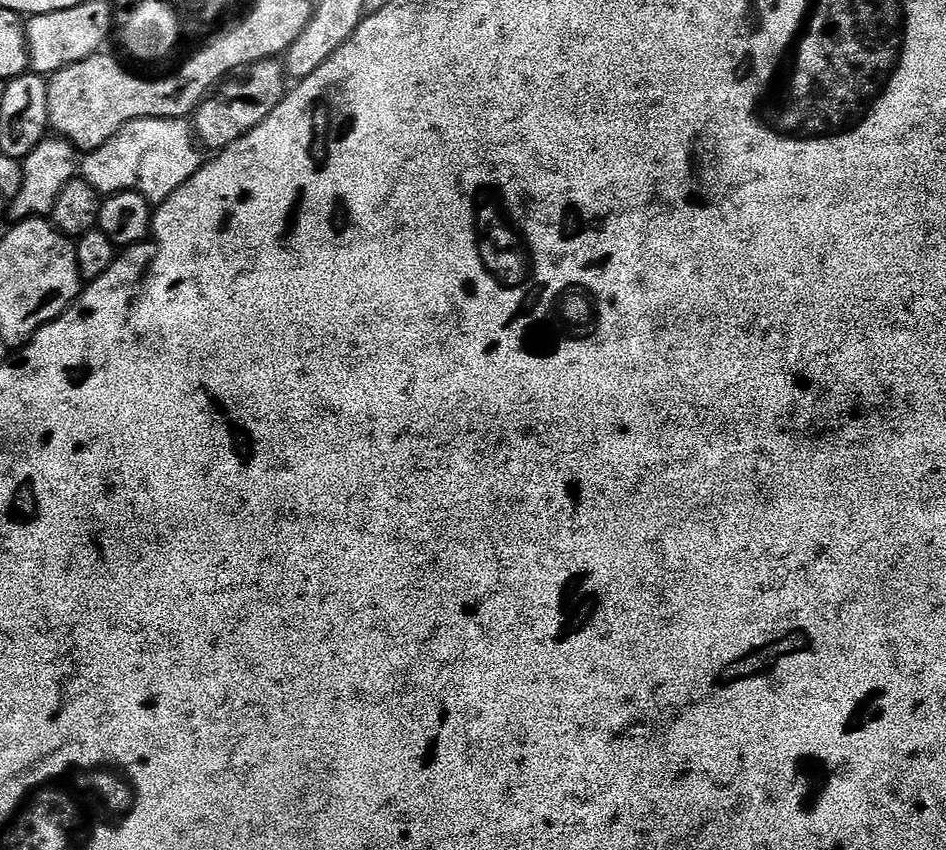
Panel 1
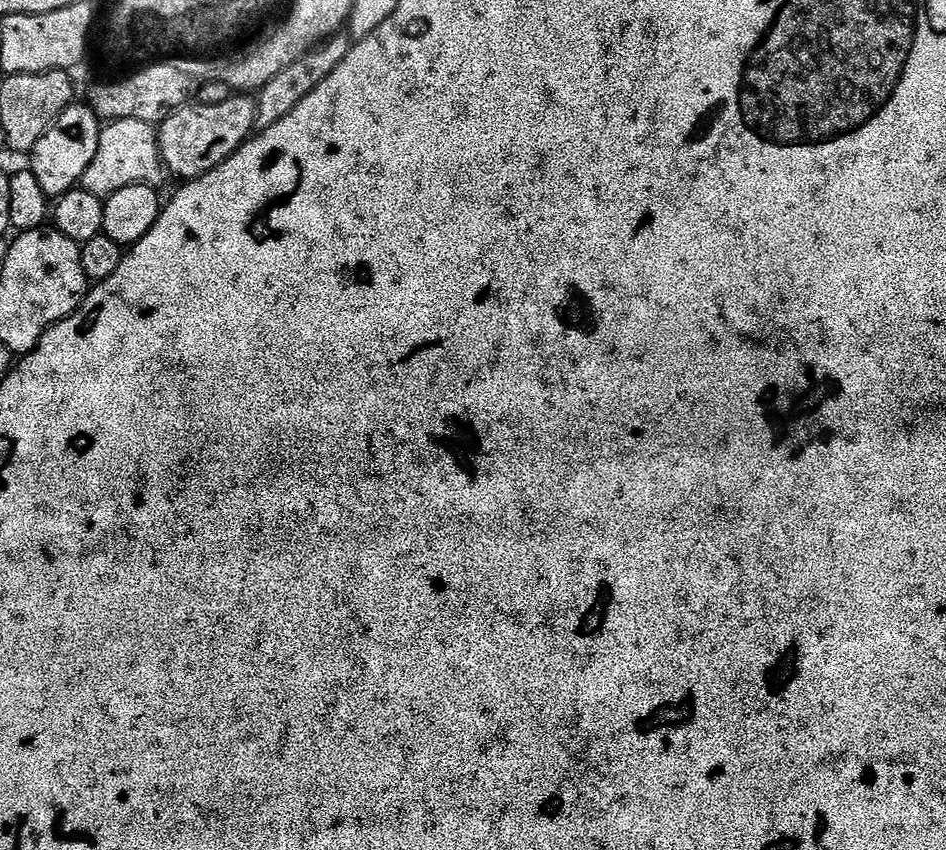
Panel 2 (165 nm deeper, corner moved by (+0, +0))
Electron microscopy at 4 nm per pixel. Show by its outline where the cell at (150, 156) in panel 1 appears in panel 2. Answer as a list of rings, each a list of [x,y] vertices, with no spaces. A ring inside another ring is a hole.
[[[134,118],[114,120],[105,123],[100,129],[98,154],[94,154],[94,162],[90,162],[82,186],[90,194],[107,198],[126,186],[155,185],[160,172],[162,173],[162,161],[157,129],[151,124]]]

